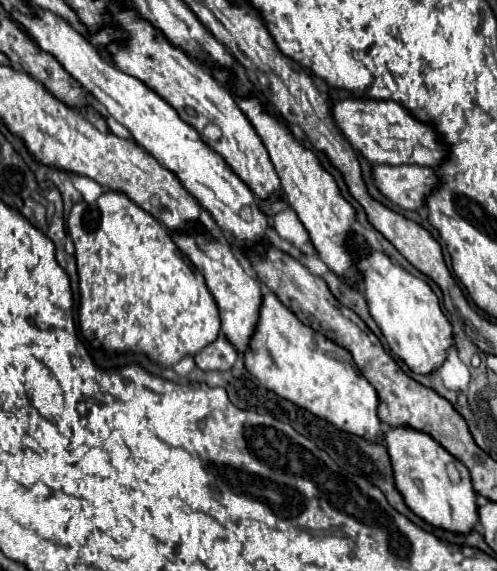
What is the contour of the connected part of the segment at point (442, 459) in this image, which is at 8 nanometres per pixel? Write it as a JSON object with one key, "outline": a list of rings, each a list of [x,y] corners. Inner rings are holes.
{"outline":[[[388,427],[384,431],[384,445],[390,455],[394,483],[404,503],[426,523],[442,527],[448,531],[468,533],[478,521],[476,493],[470,483],[468,469],[452,457],[438,441],[428,433],[416,431],[412,427]]]}

